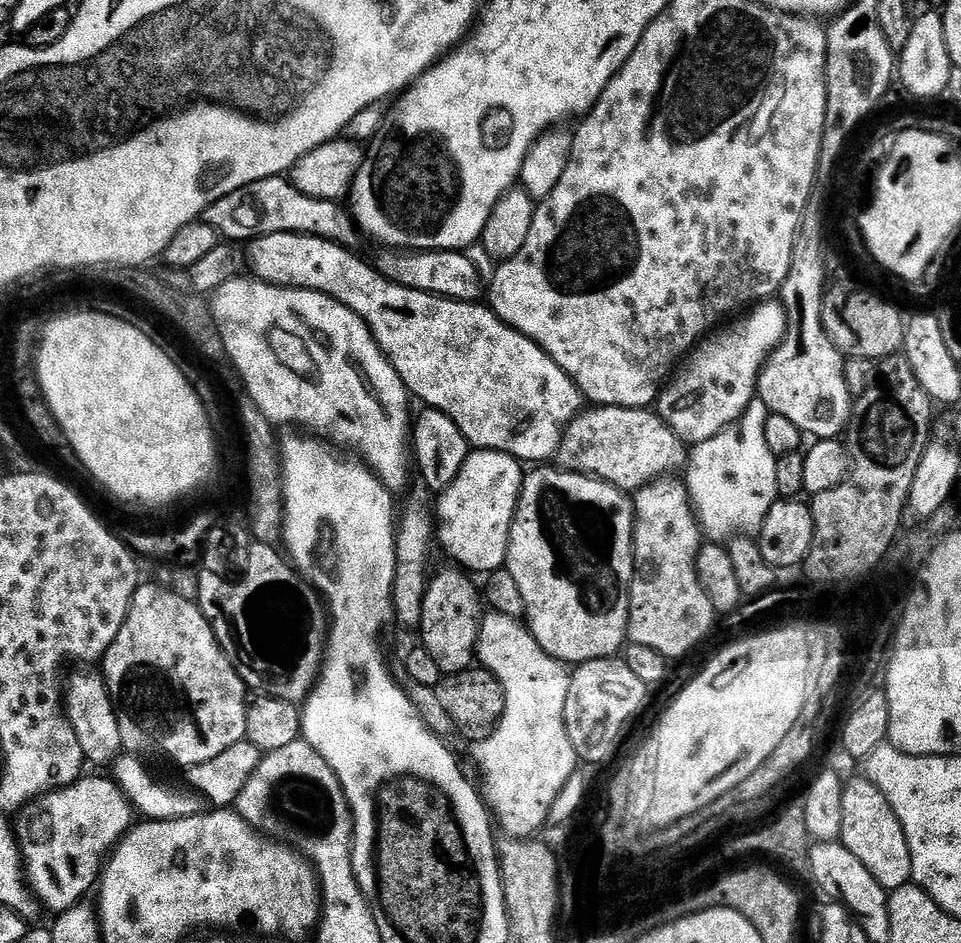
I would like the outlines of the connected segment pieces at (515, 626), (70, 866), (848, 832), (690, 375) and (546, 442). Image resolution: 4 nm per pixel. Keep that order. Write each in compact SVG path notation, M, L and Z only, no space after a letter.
M495 610L489 611L489 613L490 614L485 613L481 619L479 638L477 640L477 661L481 664L481 667L491 671L497 680L499 680L503 692L505 693L505 709L490 737L473 745L473 748L471 749L473 750L472 756L474 758L475 766L480 769L480 772L483 775L482 782L484 788L482 786L482 792L485 801L494 812L496 810L501 818L500 822L498 820L499 827L501 824L503 830L506 832L504 834L511 839L527 839L533 837L537 833L535 830L542 824L545 825L552 804L563 790L563 786L566 784L567 780L569 780L571 772L573 772L574 769L577 769L578 766L578 757L576 755L575 744L572 741L571 731L565 726L565 717L568 715L566 704L568 702L570 690L572 690L571 673L567 665L562 664L559 660L546 654L546 652L542 650L539 642L532 636L531 631L515 617L502 615L501 612Z
M87 776L74 781L73 784L67 784L64 788L45 792L44 795L31 800L20 809L14 820L16 843L20 845L27 887L31 895L43 907L45 904L52 914L70 910L79 903L83 892L97 887L98 877L110 853L128 835L134 824L133 806L123 790L116 785L115 779L108 777L107 780L104 776Z
M867 778L859 779L848 780L843 785L842 843L860 859L862 866L868 869L868 875L874 877L884 889L901 888L912 880L912 859L906 834L878 786L871 784Z
M769 298L724 327L705 336L692 349L686 362L665 383L654 405L676 437L692 446L733 427L747 413L750 402L758 396L760 371L788 331L787 315L779 299Z
M274 233L258 236L247 245L248 248L248 268L255 279L265 280L268 284L277 284L279 288L305 288L321 292L327 296L332 296L338 302L342 302L354 314L358 314L368 324L372 336L380 344L380 349L384 351L389 362L394 366L394 370L402 378L402 382L408 387L409 393L421 400L421 405L436 408L442 414L446 414L462 430L464 437L468 439L469 445L473 449L489 448L495 452L505 452L515 456L521 462L536 460L532 462L548 462L555 457L560 450L560 440L564 436L565 427L572 423L580 415L585 407L586 401L581 396L578 386L570 377L558 367L546 353L534 343L530 338L526 338L516 328L511 328L509 324L504 324L491 307L483 303L468 303L466 301L448 300L442 296L432 296L428 292L419 292L416 289L408 289L404 285L388 280L382 273L376 271L371 263L368 264L360 256L352 253L351 247L337 244L335 240L327 240L325 237L308 236L306 233Z

